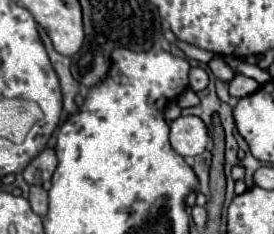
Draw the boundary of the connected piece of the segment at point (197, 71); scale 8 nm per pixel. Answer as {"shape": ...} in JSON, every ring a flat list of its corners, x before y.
{"shape":[[192,67,188,79,190,79,190,89,196,93,206,89,206,85,208,85,208,73,202,67]]}

